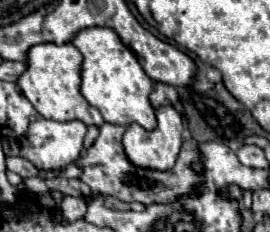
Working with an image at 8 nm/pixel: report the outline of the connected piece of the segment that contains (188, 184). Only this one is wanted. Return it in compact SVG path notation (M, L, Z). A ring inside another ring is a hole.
M102 124L102 132L96 138L96 142L88 148L82 150L80 158L76 160L76 166L82 168L82 176L80 180L84 184L90 186L92 190L92 198L96 196L112 196L118 198L122 202L140 202L144 206L150 204L172 204L176 200L180 200L182 196L196 196L202 184L202 176L192 168L192 164L202 160L200 154L200 144L190 138L184 140L180 156L174 164L174 170L144 170L140 166L132 166L132 162L128 162L128 156L124 154L124 146L122 146L122 134L124 134L126 126L116 126L116 124Z

